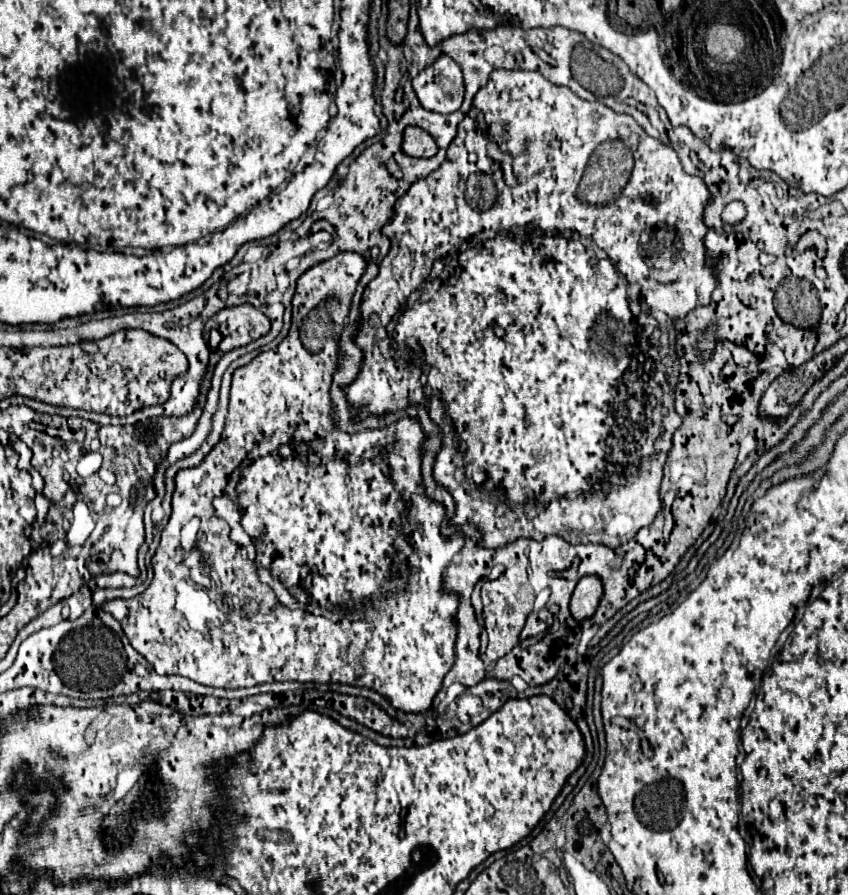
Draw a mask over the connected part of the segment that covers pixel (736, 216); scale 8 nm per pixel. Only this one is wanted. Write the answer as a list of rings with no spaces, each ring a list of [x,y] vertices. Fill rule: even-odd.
[[[740,200],[730,202],[730,204],[724,208],[724,212],[722,212],[722,220],[724,220],[726,224],[738,224],[738,222],[744,220],[744,216],[746,216],[746,206],[744,206],[744,202],[740,202]]]

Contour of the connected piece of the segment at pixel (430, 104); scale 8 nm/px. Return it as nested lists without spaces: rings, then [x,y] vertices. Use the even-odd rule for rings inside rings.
[[[442,54],[434,64],[424,68],[414,80],[414,90],[426,110],[452,114],[462,106],[464,78],[459,65]]]

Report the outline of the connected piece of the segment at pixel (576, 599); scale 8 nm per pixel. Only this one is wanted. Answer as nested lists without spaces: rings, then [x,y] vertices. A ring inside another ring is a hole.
[[[584,576],[574,594],[572,594],[572,600],[570,600],[570,612],[576,620],[586,620],[590,618],[598,604],[600,604],[600,598],[602,598],[602,580],[598,576]]]

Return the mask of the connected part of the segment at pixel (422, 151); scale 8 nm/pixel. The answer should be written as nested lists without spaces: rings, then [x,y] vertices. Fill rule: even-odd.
[[[408,126],[404,130],[402,148],[404,148],[406,154],[416,156],[416,158],[430,158],[438,152],[438,146],[436,146],[434,138],[418,126]]]

